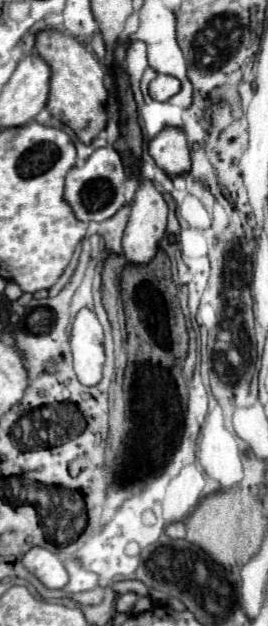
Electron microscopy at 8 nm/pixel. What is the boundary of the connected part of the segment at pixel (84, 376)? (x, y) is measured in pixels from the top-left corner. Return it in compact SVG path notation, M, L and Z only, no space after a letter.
M83 308L73 322L71 334L71 354L73 368L79 382L87 388L101 382L105 352L103 352L103 328L95 312Z

